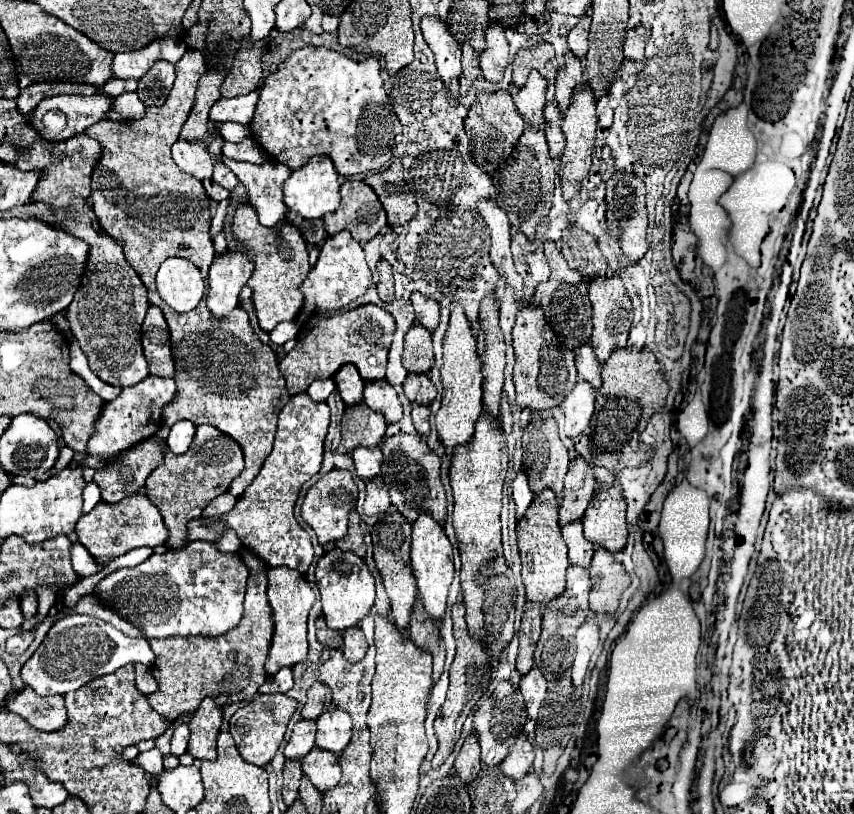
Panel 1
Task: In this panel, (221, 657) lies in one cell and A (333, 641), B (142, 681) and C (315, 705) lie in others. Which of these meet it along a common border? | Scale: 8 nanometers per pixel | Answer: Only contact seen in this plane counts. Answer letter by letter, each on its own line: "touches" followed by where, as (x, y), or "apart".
A: apart
B: touches (154, 679)
C: apart

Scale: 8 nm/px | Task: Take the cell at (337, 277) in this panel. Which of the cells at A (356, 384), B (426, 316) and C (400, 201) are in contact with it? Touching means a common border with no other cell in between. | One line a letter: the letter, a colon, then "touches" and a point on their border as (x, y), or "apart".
A: apart
B: apart
C: apart

